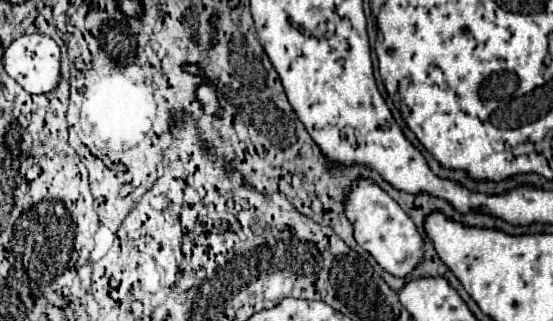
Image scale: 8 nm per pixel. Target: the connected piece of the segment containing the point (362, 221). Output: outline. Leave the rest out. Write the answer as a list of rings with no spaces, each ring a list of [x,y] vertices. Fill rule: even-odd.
[[[359,180],[357,186],[351,190],[351,194],[347,196],[345,206],[347,206],[347,218],[355,226],[357,244],[363,250],[367,250],[385,272],[397,278],[405,278],[425,260],[423,238],[415,222],[399,208],[399,204],[393,198],[389,198],[371,180]]]

